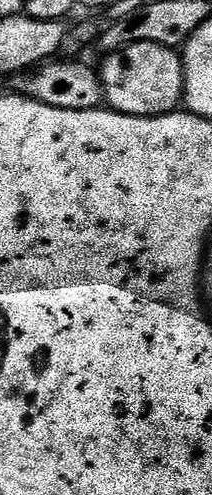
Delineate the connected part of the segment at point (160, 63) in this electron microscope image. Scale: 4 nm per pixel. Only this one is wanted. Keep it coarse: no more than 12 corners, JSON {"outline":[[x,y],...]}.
{"outline":[[137,42],[102,58],[110,111],[161,116],[180,107],[176,49]]}

